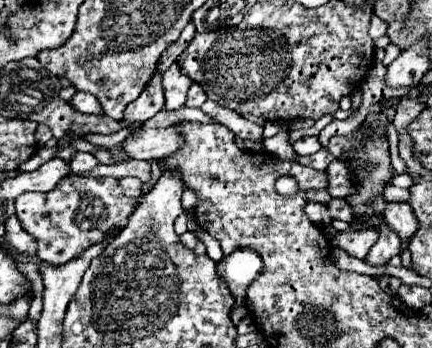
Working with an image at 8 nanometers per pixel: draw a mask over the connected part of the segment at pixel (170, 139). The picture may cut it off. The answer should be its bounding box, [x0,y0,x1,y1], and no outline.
[122,126,182,160]

